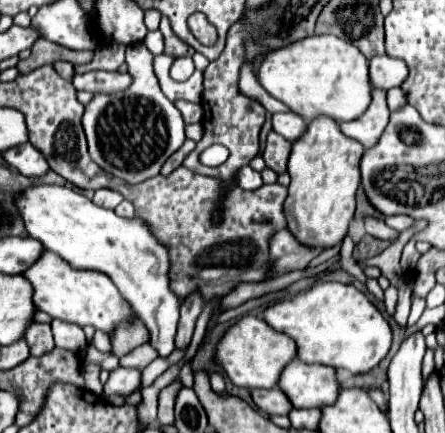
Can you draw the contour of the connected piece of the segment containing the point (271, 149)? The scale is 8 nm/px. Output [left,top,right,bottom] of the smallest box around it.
[263,130,291,174]

